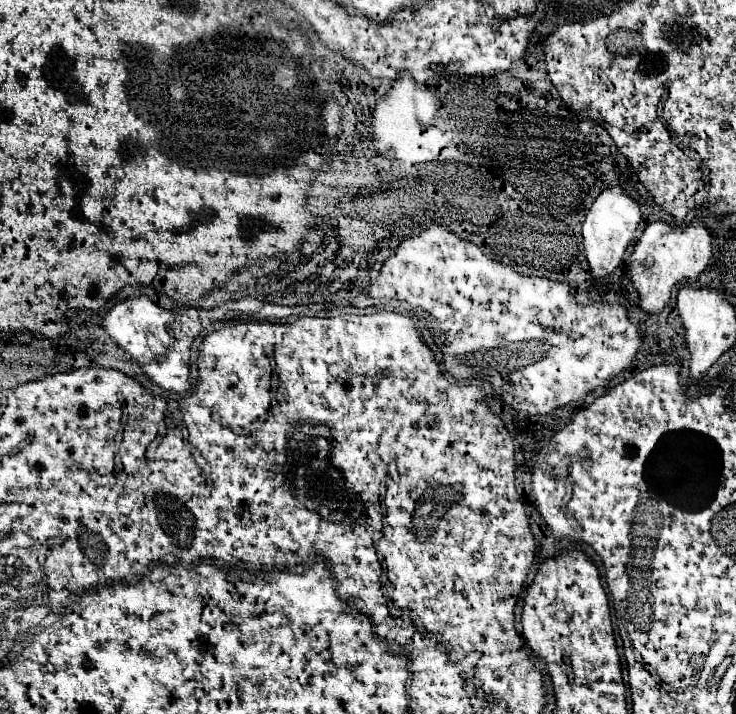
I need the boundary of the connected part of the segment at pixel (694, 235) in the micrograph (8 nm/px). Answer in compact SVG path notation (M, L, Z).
M653 221L637 239L633 253L629 257L629 277L639 293L639 309L645 313L661 313L667 305L675 285L689 285L697 281L699 273L707 267L713 255L713 237L701 227L699 221L693 221L691 227L679 229L663 221Z

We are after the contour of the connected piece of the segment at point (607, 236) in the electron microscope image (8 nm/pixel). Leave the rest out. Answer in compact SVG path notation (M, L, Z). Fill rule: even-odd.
M609 187L595 199L583 223L585 257L587 257L593 279L603 279L615 271L615 267L623 259L627 245L635 239L635 231L639 223L641 223L639 205L629 195L625 195L621 187Z

